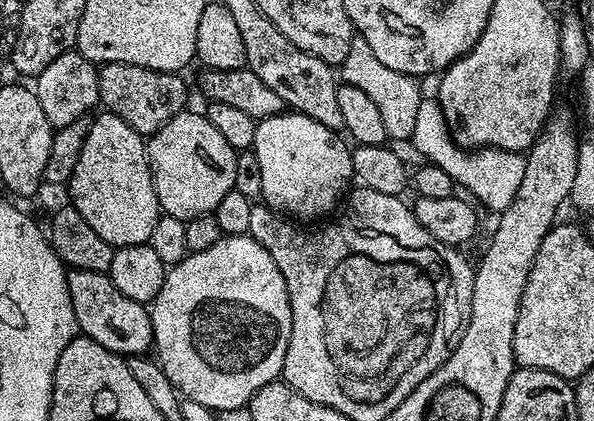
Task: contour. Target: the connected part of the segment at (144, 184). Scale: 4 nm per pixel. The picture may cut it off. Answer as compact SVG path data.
M103 111L101 115L91 119L84 150L80 150L80 162L76 162L76 170L68 185L69 203L78 211L80 218L84 218L84 222L88 222L88 226L92 226L92 230L96 230L96 234L100 234L104 242L114 245L115 249L145 244L152 238L152 229L160 215L150 159L146 157L147 141L139 132L132 130L128 122L116 118L111 112Z

